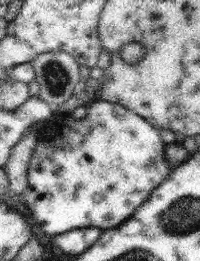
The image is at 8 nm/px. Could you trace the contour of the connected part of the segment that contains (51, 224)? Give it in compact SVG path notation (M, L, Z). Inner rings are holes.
M98 100L88 107L85 118L76 119L64 112L53 121L45 121L37 132L37 145L29 163L28 186L23 195L27 207L47 235L89 226L107 230L127 221L170 173L161 129L123 105Z

